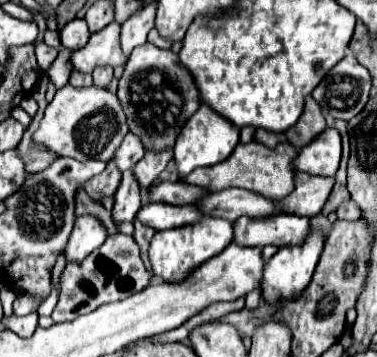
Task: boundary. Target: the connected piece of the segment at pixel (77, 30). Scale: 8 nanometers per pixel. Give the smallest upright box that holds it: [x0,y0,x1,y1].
[61,19,89,49]

